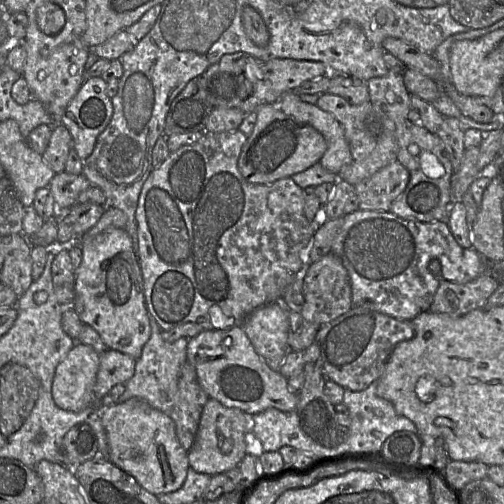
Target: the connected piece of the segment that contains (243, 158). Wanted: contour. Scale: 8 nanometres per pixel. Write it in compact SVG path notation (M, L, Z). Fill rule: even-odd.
M276 103L261 105L256 110L254 130L243 145L238 159L238 169L247 182L272 184L319 163L327 149L327 142L319 131L285 114Z

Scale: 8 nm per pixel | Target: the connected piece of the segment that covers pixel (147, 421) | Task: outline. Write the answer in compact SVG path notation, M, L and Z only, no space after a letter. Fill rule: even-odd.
M133 397L103 408L100 418L107 434L107 459L132 476L143 489L157 496L174 492L183 485L189 467L188 456L169 415Z

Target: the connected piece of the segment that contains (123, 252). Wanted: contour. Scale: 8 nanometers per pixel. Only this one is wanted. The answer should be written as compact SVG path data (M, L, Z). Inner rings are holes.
M112 228L94 236L81 236L80 266L75 273L75 297L71 307L80 320L99 334L107 349L137 360L150 338L142 270L131 236L123 228Z

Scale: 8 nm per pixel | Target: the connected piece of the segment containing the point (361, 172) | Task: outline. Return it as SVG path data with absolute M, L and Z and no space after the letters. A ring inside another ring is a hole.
M324 93L319 96L316 105L331 113L345 131L352 161L341 169L338 174L339 179L356 185L397 160L399 149L395 124L371 101L353 105L339 95Z

